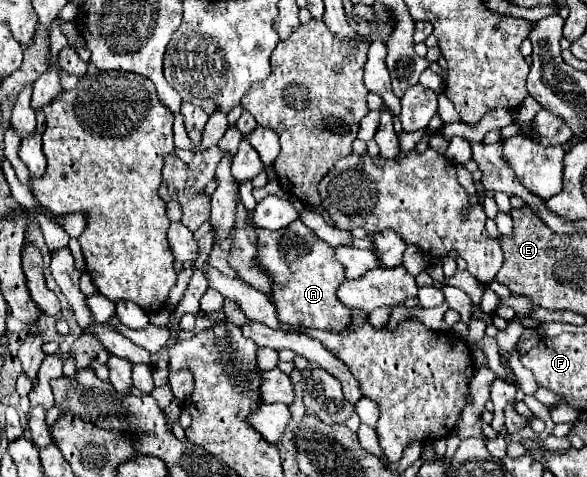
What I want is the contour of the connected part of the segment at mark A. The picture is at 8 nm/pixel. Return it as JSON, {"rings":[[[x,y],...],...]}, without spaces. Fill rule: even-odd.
{"rings":[[[300,219],[298,221],[294,221],[294,223],[290,223],[288,227],[284,227],[284,229],[278,229],[278,231],[268,231],[268,229],[258,229],[258,227],[254,227],[256,229],[256,233],[258,233],[258,243],[256,243],[256,263],[264,269],[264,273],[268,273],[268,277],[270,277],[270,281],[272,281],[272,291],[270,291],[270,301],[272,301],[272,305],[276,305],[276,313],[278,313],[278,321],[280,321],[280,325],[282,327],[286,327],[286,331],[290,331],[290,333],[304,333],[304,331],[308,331],[308,329],[322,329],[322,331],[332,331],[332,333],[340,333],[340,331],[344,331],[344,329],[348,329],[350,325],[352,325],[352,309],[350,307],[346,307],[342,301],[338,301],[338,297],[336,297],[336,289],[344,283],[344,265],[340,265],[338,261],[336,261],[336,251],[334,251],[334,247],[330,247],[326,241],[322,241],[322,239],[318,239]]]}

